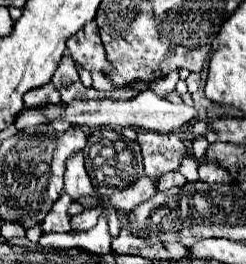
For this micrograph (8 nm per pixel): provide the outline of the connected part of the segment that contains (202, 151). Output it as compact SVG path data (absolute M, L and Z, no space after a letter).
M198 137L198 139L194 139L194 145L192 145L192 153L194 153L196 161L200 161L200 163L208 163L208 161L204 159L208 145L210 145L210 143L208 143L204 137Z

